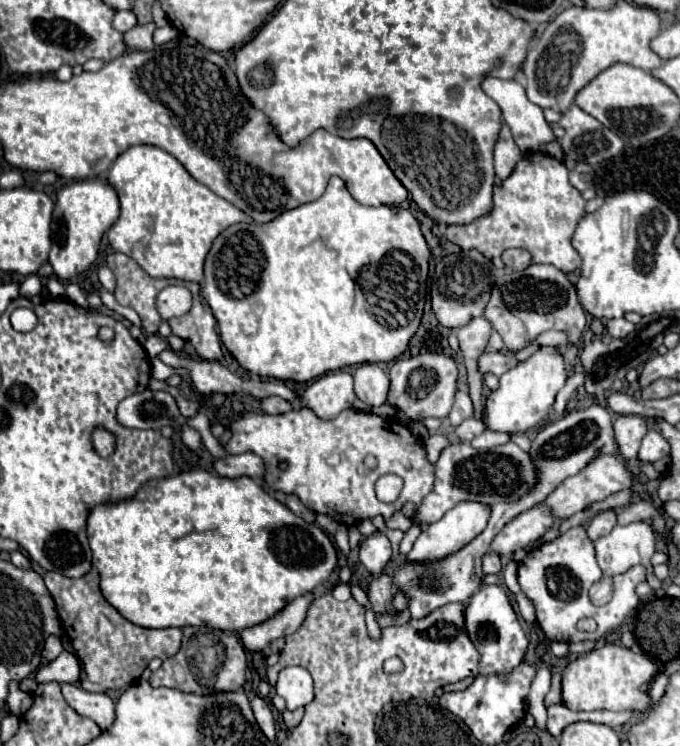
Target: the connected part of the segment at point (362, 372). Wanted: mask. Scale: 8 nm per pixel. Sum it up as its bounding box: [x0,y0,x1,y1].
[355,364,389,406]

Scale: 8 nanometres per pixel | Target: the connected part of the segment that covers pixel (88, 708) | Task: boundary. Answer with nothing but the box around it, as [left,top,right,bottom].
[63,684,115,730]

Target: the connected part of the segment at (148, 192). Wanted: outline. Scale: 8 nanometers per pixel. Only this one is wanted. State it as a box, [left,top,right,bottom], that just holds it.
[107,146,253,282]

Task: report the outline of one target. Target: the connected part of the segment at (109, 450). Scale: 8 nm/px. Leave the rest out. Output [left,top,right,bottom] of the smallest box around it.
[93,428,115,456]

